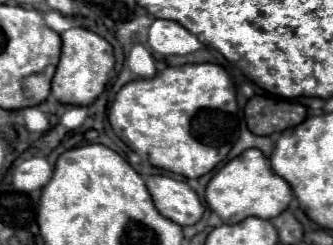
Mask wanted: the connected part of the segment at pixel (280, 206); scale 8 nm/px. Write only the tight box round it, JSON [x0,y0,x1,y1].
[205,148,293,224]

